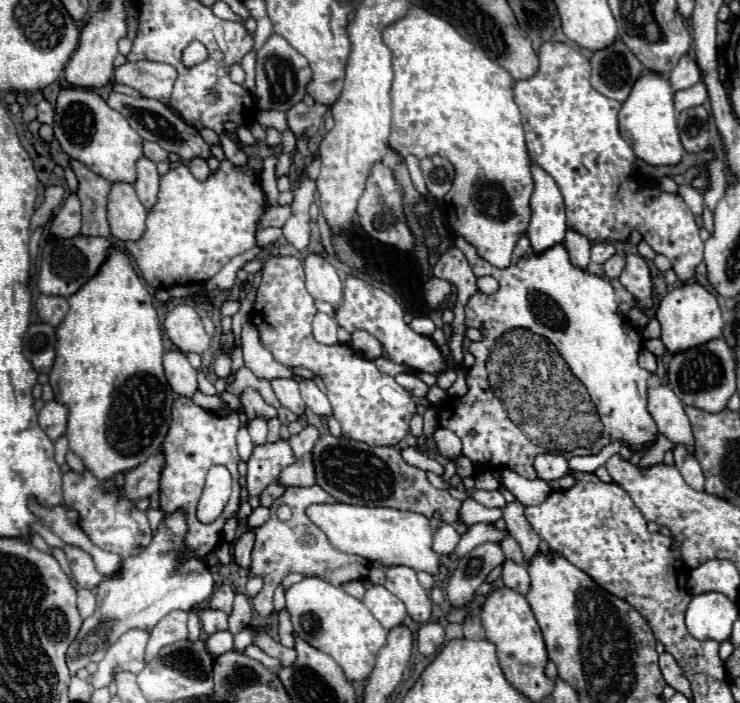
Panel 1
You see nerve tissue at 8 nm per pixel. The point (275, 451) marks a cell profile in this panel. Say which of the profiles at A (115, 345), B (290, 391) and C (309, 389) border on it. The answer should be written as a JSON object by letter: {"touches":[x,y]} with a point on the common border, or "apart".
{"A":"apart","B":"apart","C":"apart"}

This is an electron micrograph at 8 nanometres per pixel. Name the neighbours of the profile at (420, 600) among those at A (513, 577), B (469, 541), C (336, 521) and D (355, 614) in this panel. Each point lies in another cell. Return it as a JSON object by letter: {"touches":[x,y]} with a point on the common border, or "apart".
{"A":"apart","B":"apart","C":{"touches":[402,565]},"D":"apart"}

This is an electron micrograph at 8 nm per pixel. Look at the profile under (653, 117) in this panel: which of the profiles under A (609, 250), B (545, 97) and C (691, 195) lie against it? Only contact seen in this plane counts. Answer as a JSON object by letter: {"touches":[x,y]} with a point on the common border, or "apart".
{"A":"apart","B":{"touches":[618,119]},"C":"apart"}

